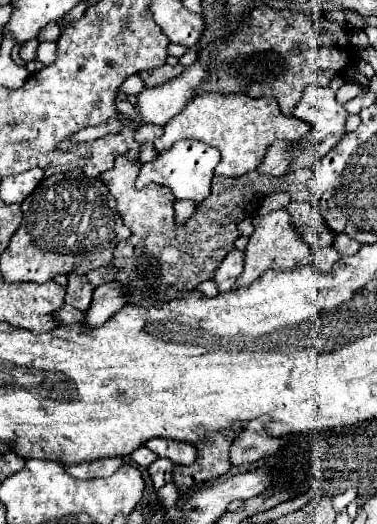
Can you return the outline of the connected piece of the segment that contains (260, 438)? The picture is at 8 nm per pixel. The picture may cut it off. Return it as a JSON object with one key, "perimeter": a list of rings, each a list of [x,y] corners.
{"perimeter":[[[251,421],[249,425],[245,425],[245,429],[237,437],[237,441],[233,441],[233,445],[229,449],[231,469],[225,473],[225,477],[243,473],[243,471],[239,471],[239,465],[245,465],[245,471],[251,471],[249,467],[253,463],[257,463],[263,457],[273,455],[279,449],[277,439],[273,439],[265,433],[263,423],[265,421]]]}

